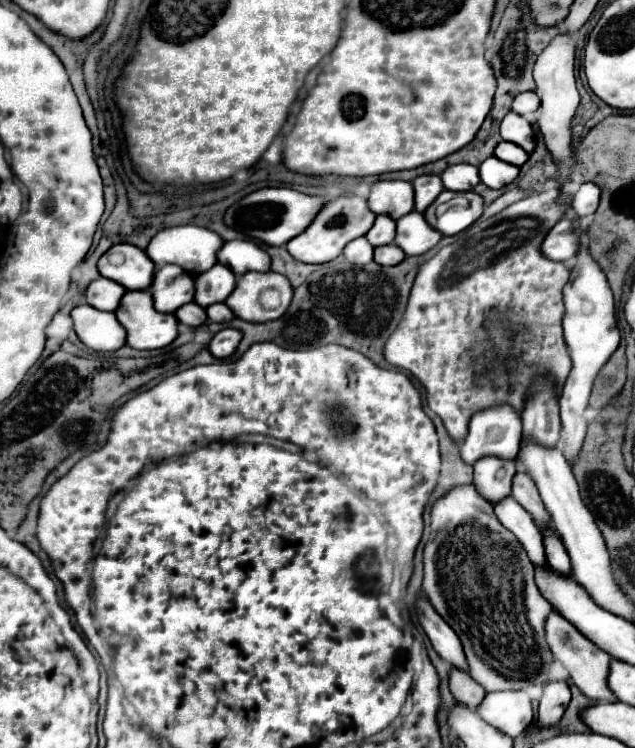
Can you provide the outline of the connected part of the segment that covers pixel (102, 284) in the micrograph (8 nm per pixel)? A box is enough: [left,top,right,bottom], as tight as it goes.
[85,277,125,311]

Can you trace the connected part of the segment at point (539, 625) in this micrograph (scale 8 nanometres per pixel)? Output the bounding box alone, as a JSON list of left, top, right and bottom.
[423,485,553,691]

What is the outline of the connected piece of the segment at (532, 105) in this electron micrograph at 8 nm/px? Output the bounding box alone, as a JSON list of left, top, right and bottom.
[513,93,541,115]

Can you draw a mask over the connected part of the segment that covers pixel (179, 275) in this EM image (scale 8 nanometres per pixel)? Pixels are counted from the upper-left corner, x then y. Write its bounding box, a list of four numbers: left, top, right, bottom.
[151,265,195,313]

